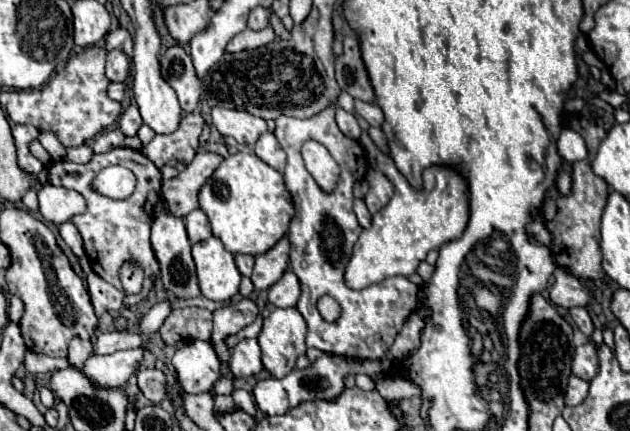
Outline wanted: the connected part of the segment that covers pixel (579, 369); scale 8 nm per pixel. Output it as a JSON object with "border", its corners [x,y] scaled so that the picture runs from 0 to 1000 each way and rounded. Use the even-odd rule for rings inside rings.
{"border":[[[941,768],[938,777],[938,791],[925,796],[922,805],[916,805],[913,814],[913,828],[910,828],[910,842],[906,842],[906,870],[925,879],[925,884],[938,884],[948,861],[951,861],[951,842],[948,842],[948,824],[944,824],[944,805],[957,796],[957,782],[954,782],[954,768]]]}

